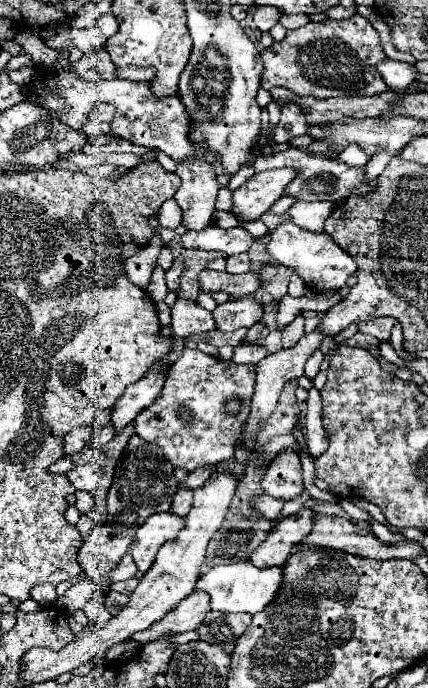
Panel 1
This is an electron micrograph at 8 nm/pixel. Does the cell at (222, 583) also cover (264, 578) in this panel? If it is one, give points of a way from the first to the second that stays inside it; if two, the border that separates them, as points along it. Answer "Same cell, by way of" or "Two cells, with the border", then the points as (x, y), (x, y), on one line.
Same cell, by way of (243, 574)

